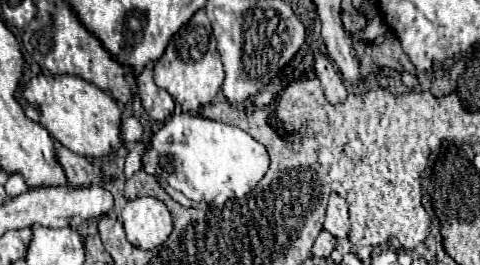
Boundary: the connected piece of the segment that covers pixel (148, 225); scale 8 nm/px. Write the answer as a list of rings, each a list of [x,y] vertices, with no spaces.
[[[139,197],[129,201],[121,215],[127,241],[139,249],[155,249],[173,229],[169,209],[155,197]]]

